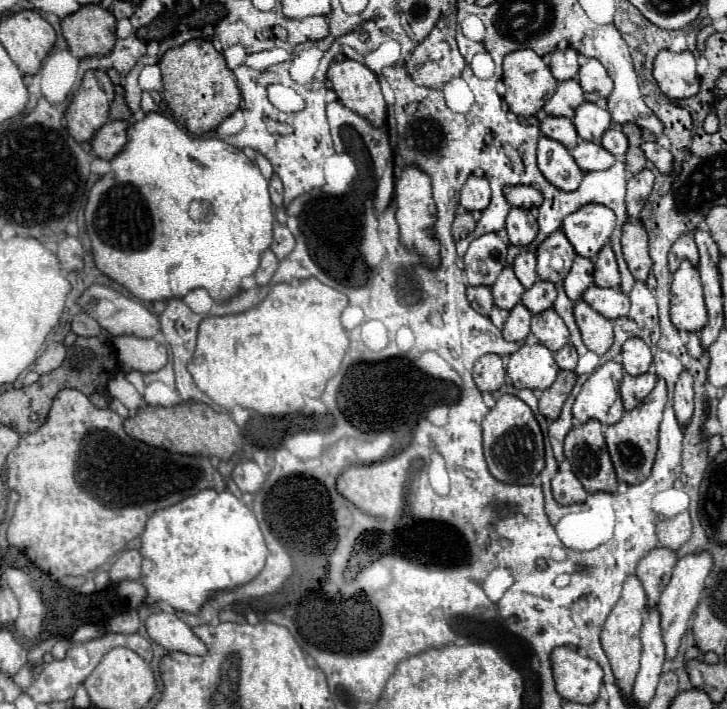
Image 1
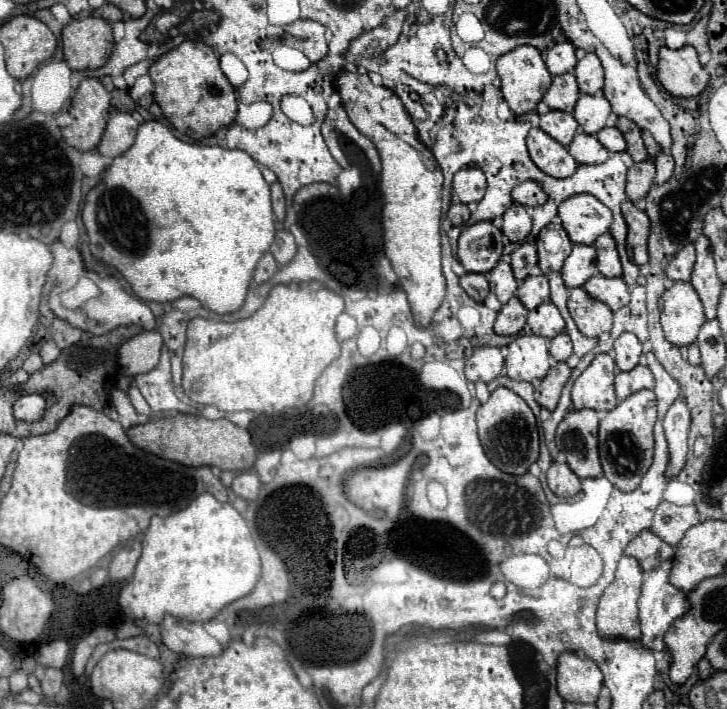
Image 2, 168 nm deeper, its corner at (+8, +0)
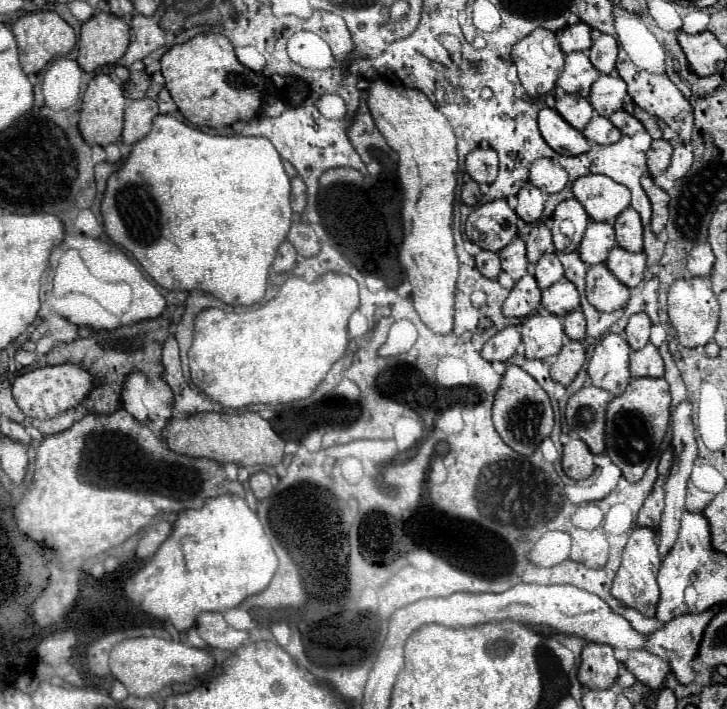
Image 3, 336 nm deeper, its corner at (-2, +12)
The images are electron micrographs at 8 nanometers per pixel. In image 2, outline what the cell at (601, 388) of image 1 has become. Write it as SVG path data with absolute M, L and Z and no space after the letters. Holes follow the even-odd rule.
M599 354L585 368L585 372L573 382L571 400L575 410L591 408L605 414L617 406L617 396L613 390L615 362L609 354Z

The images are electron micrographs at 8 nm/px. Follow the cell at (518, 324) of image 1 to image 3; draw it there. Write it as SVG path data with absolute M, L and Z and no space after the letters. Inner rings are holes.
M525 274L521 280L515 282L507 300L503 302L503 314L509 318L523 318L537 310L541 302L541 288L533 274Z

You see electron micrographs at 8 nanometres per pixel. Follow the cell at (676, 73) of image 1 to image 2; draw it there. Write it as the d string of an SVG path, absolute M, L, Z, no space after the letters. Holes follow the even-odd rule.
M663 46L659 50L657 80L669 94L691 98L707 86L709 72L699 64L695 48L685 46L679 50L671 50Z

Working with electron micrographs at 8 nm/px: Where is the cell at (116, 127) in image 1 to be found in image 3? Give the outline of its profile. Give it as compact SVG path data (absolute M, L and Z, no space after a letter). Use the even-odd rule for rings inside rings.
M151 98L131 100L125 108L125 128L123 128L123 142L135 144L151 130L153 118L159 114L159 106Z

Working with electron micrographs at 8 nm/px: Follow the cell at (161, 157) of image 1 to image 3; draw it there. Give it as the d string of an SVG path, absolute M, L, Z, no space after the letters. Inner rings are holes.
M159 114L159 116L155 116L151 132L149 132L145 138L141 138L137 144L133 144L133 150L131 150L129 158L125 160L125 164L123 164L117 172L113 172L113 174L111 174L111 178L109 178L109 182L107 182L105 198L103 198L103 202L101 202L101 214L103 214L103 218L105 218L105 234L107 234L107 236L109 236L115 244L119 244L119 246L123 246L125 250L129 250L129 252L137 258L137 262L145 268L145 272L147 272L147 274L149 274L149 276L151 276L151 278L153 278L153 280L155 280L161 288L167 288L167 290L201 290L201 292L207 292L207 294L211 294L211 296L215 296L215 298L223 300L225 304L231 304L231 306L253 306L253 304L257 304L257 302L265 296L269 268L271 268L271 264L273 264L273 260L275 260L275 256L277 256L277 248L279 248L279 244L287 238L287 232L289 232L289 228L291 228L291 216L294 214L294 217L300 218L300 222L306 224L306 222L303 221L303 214L297 214L291 210L291 180L289 180L289 176L285 174L285 170L283 170L283 162L281 162L279 152L275 150L275 146L273 146L267 138L247 138L247 136L213 136L213 134L205 133L194 126L179 122L179 120L177 120L175 116L171 116L171 114Z

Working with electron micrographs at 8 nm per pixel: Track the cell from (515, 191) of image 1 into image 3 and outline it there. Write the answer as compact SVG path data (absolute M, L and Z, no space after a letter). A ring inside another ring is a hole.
M539 158L531 164L529 182L547 194L553 194L553 192L561 192L567 186L569 176L567 170L561 168L555 160Z

